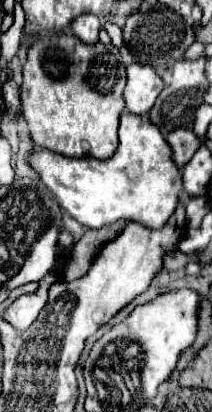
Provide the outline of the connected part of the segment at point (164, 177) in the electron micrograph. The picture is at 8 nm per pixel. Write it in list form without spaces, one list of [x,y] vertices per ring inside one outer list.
[[[122,113],[120,145],[118,145],[118,151],[106,161],[98,161],[92,157],[70,159],[60,153],[52,153],[52,151],[44,151],[44,149],[36,147],[30,157],[30,165],[40,173],[42,183],[56,195],[62,209],[66,209],[78,223],[92,227],[92,229],[100,229],[108,223],[116,223],[118,219],[126,219],[126,221],[138,223],[142,227],[158,229],[158,227],[166,225],[166,219],[170,219],[170,215],[176,211],[176,207],[180,203],[180,191],[182,191],[180,169],[172,159],[172,147],[162,137],[158,127],[154,127],[154,123],[150,123],[148,115],[142,117],[142,115],[134,115],[134,113]]]

